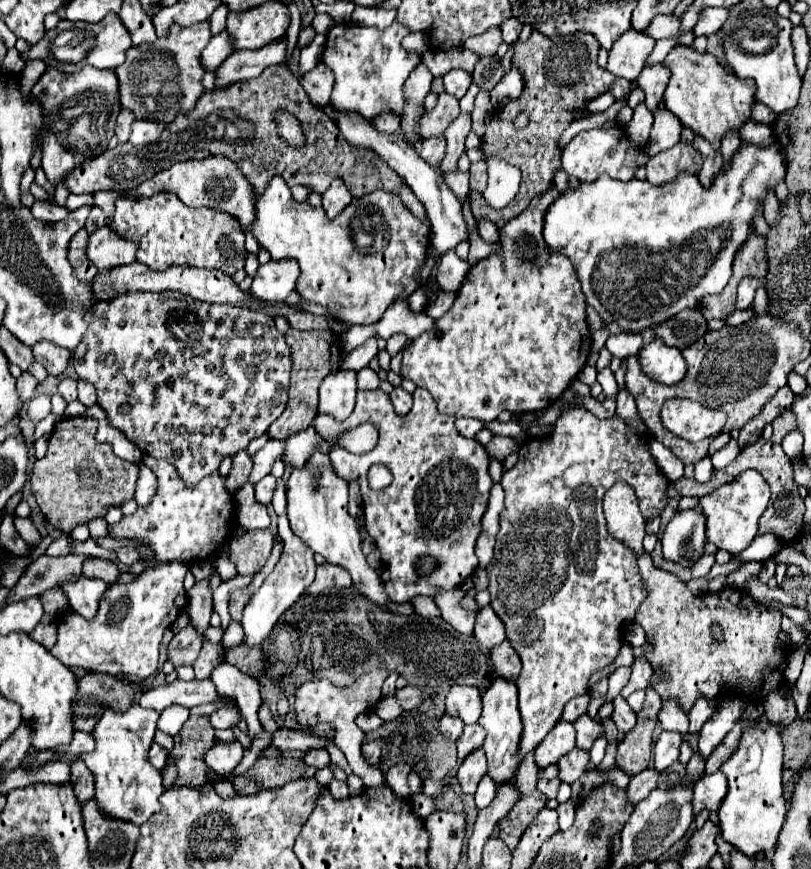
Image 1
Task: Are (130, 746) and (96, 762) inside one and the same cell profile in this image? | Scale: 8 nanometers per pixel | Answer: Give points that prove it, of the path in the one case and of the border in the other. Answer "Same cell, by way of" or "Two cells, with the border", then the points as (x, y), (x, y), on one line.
Same cell, by way of (103, 754)

